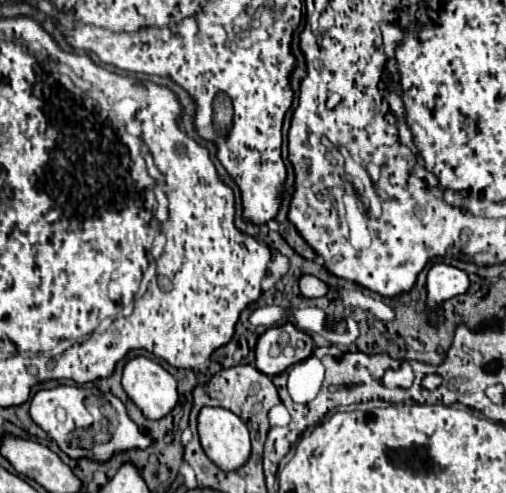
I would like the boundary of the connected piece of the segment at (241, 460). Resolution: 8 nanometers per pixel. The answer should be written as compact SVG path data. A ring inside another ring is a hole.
M204 407L198 417L198 433L200 433L200 443L208 459L218 465L222 471L238 471L244 467L250 459L250 431L246 423L234 415L228 409L222 407Z

